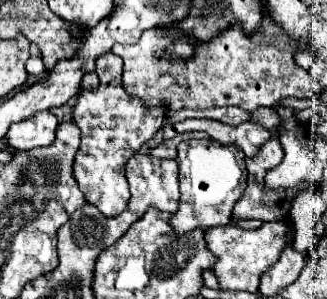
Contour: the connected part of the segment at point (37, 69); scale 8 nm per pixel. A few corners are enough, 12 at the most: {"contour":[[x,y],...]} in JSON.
{"contour":[[30,44],[30,58],[26,71],[40,76],[46,71],[38,46]]}

